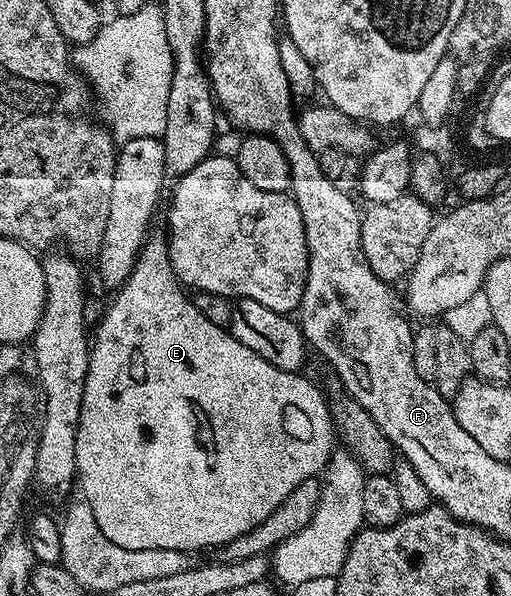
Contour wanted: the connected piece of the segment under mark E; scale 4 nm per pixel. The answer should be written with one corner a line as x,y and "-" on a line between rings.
155,231
148,232
147,244
135,260
129,279
112,296
116,297
112,299
107,314
100,319
99,330
96,333
94,330
93,333
77,431
77,485
83,488
82,500
87,501
93,509
93,518
101,527
102,534
119,547
173,548
186,551
211,549
214,545
222,547
269,519
269,515
290,495
297,483
310,477
319,477
326,470
337,441
337,430
333,424
332,406
309,378
303,377
302,372
290,373
273,367
273,363
261,359
257,351
249,351
245,343
238,341
224,326
211,323
194,306
188,290
179,284
179,278
173,271
173,263
167,250
168,236
166,232
159,233
157,235

